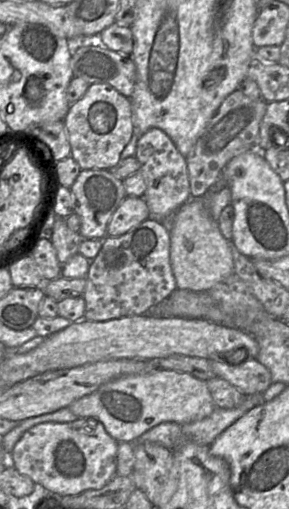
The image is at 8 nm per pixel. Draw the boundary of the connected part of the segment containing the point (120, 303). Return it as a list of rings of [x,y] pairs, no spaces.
[[[148,218],[126,233],[103,239],[97,256],[90,261],[83,293],[85,300],[84,318],[90,321],[106,321],[125,316],[143,315],[168,298],[177,284],[170,264],[170,234],[167,227],[156,218]]]

